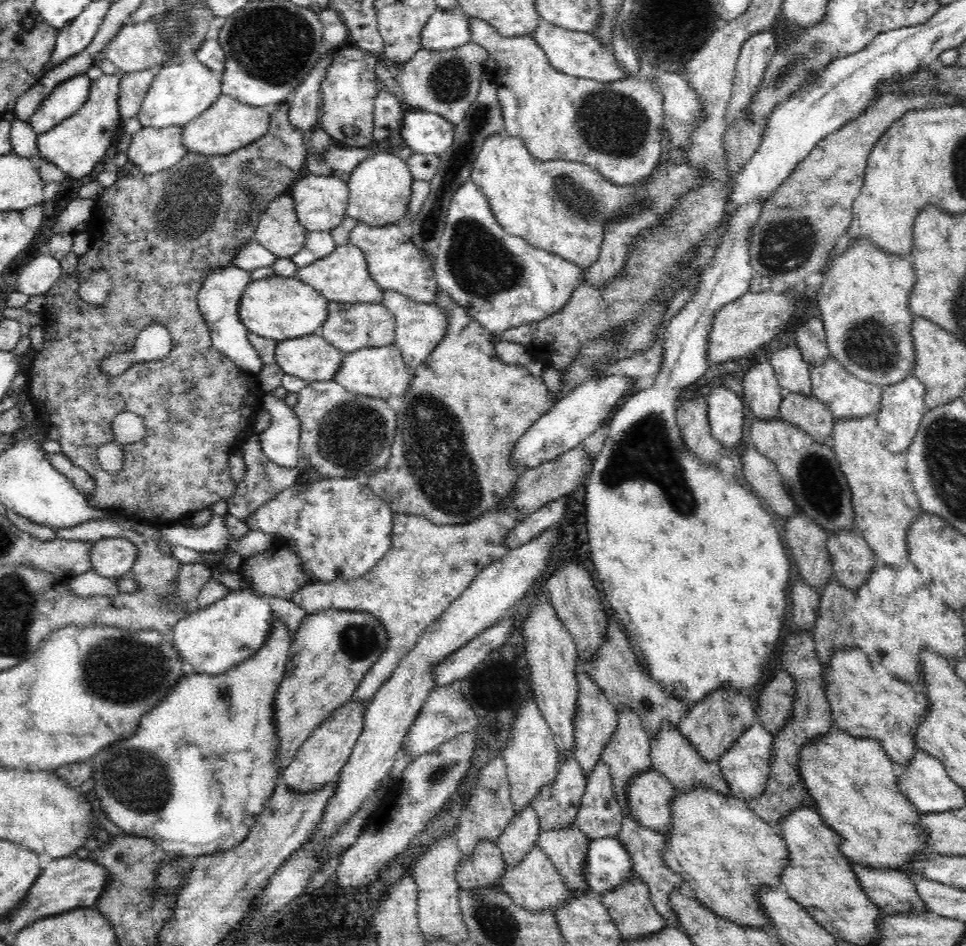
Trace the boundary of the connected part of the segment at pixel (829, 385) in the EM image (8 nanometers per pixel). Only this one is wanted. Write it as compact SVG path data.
M828 357L821 363L812 365L809 363L809 375L811 378L811 391L830 411L836 419L848 417L861 417L872 413L879 413L881 405L881 386L867 383L850 374L835 357Z

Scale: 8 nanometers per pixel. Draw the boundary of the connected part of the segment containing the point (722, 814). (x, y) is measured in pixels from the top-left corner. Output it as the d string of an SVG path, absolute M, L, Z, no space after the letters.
M694 785L689 789L685 789L685 791L676 789L675 795L671 800L670 812L670 824L672 825L672 830L670 830L668 838L665 838L665 849L661 854L665 865L669 866L676 874L679 874L685 882L690 885L695 898L709 909L712 909L716 914L730 921L734 921L734 923L750 926L754 929L760 928L769 930L771 928L771 920L769 920L767 914L763 911L762 905L757 901L757 892L766 885L770 887L782 887L781 872L787 865L787 844L785 843L785 840L780 837L780 834L778 834L777 828L772 824L767 823L765 820L762 820L762 818L749 807L749 804L744 799L724 795L718 791L714 791L714 789L706 787L706 785Z

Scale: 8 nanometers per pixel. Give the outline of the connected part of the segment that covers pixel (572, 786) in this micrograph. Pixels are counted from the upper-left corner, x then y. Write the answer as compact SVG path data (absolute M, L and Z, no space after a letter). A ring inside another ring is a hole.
M575 755L559 759L555 781L539 790L531 802L540 819L542 830L560 830L574 826L583 792L586 775Z

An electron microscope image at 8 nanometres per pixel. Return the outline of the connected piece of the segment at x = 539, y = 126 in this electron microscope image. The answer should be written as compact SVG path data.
M477 18L469 20L470 42L479 44L489 54L488 66L486 68L489 73L488 77L498 86L498 101L502 107L502 117L504 117L505 131L510 136L518 136L532 156L538 160L567 160L570 162L584 163L597 170L606 180L609 180L616 186L628 186L628 184L638 184L642 182L650 174L650 171L662 160L662 129L664 128L664 96L660 93L660 85L649 78L640 80L639 76L628 77L624 80L615 82L602 83L593 79L583 79L574 75L568 75L564 72L559 72L554 68L545 52L540 48L540 45L530 35L522 36L502 36L493 26L490 26L486 21Z

